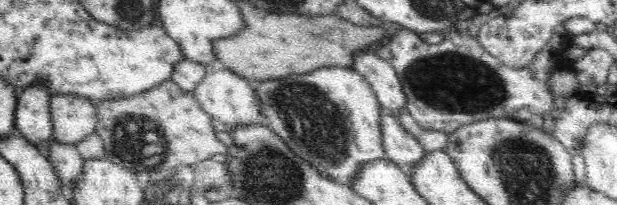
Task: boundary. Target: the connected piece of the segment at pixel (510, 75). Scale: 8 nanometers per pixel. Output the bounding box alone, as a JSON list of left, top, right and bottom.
[374,18,577,133]

